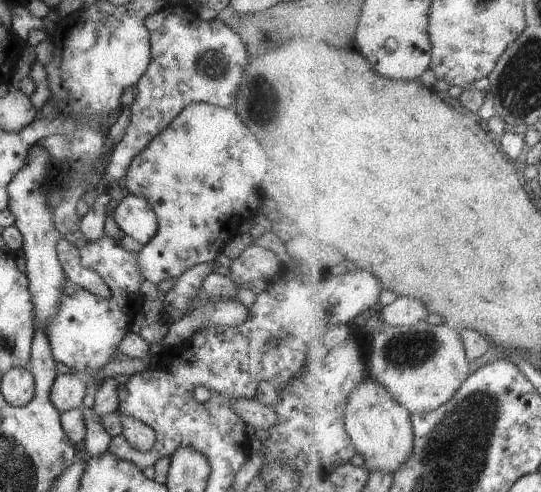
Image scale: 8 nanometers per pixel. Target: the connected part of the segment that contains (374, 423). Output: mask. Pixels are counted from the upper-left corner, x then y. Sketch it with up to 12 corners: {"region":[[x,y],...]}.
{"region":[[371,372],[345,425],[371,473],[413,455],[410,413]]}

